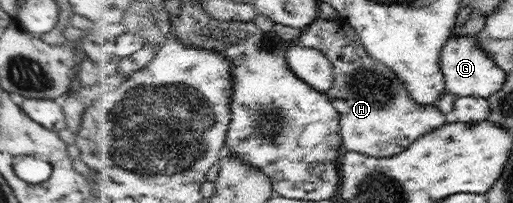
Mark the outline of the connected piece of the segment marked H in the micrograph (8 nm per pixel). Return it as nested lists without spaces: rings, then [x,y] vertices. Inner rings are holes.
[[[340,16],[335,19],[318,17],[313,24],[306,28],[307,32],[301,36],[301,46],[317,48],[328,55],[334,67],[336,81],[331,90],[328,90],[329,98],[333,106],[341,113],[342,144],[347,150],[355,150],[369,154],[369,156],[393,156],[403,150],[407,150],[415,140],[419,140],[423,134],[433,132],[435,128],[441,128],[452,120],[452,115],[443,114],[437,106],[421,104],[409,94],[408,86],[400,76],[397,76],[389,66],[373,58],[365,48],[360,34],[347,20]]]

